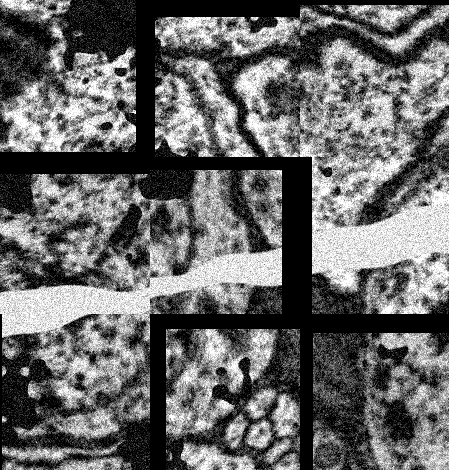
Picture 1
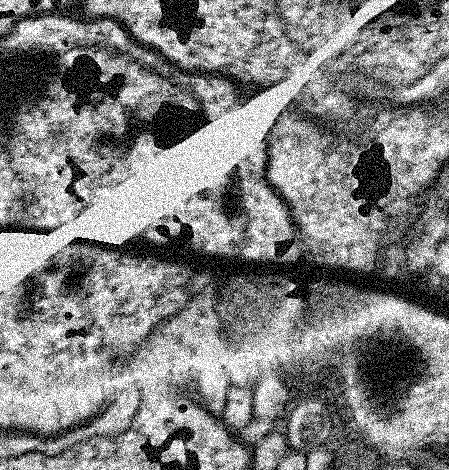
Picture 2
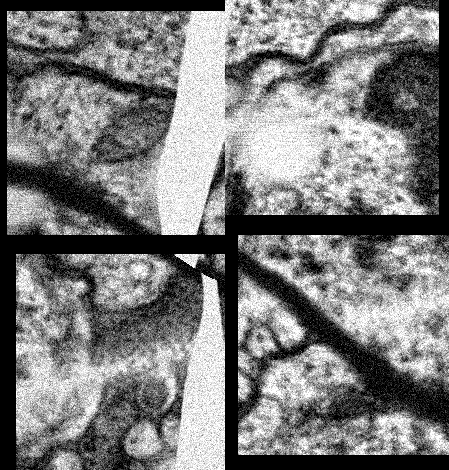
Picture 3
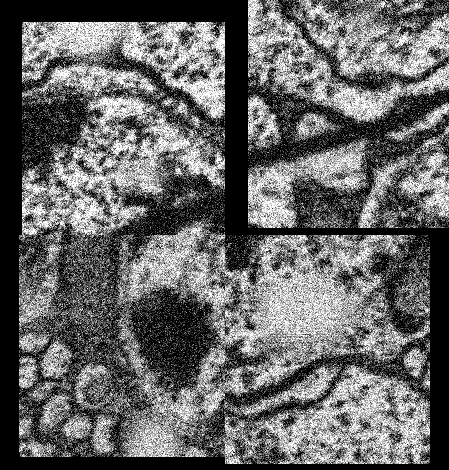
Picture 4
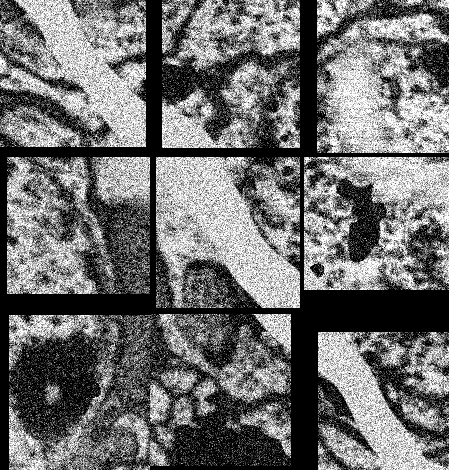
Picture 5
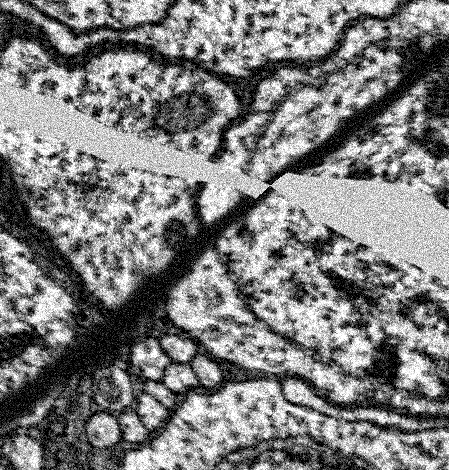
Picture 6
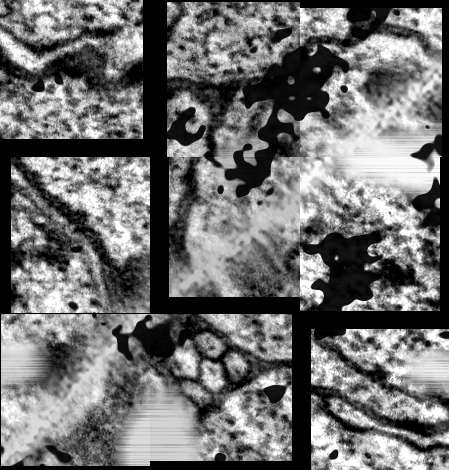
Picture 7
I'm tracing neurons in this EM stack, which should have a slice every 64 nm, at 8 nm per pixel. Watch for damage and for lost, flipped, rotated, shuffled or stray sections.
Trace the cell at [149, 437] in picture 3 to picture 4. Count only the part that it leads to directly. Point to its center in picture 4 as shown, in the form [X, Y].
[102, 441]

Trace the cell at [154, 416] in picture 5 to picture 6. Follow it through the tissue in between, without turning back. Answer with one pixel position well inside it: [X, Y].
[149, 359]

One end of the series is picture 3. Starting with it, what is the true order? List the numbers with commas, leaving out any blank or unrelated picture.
3, 6, 1, 7, 2, 4, 5

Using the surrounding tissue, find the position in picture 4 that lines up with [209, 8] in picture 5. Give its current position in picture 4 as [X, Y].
[293, 38]

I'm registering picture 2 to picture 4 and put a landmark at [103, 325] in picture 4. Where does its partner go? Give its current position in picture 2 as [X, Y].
[320, 362]

